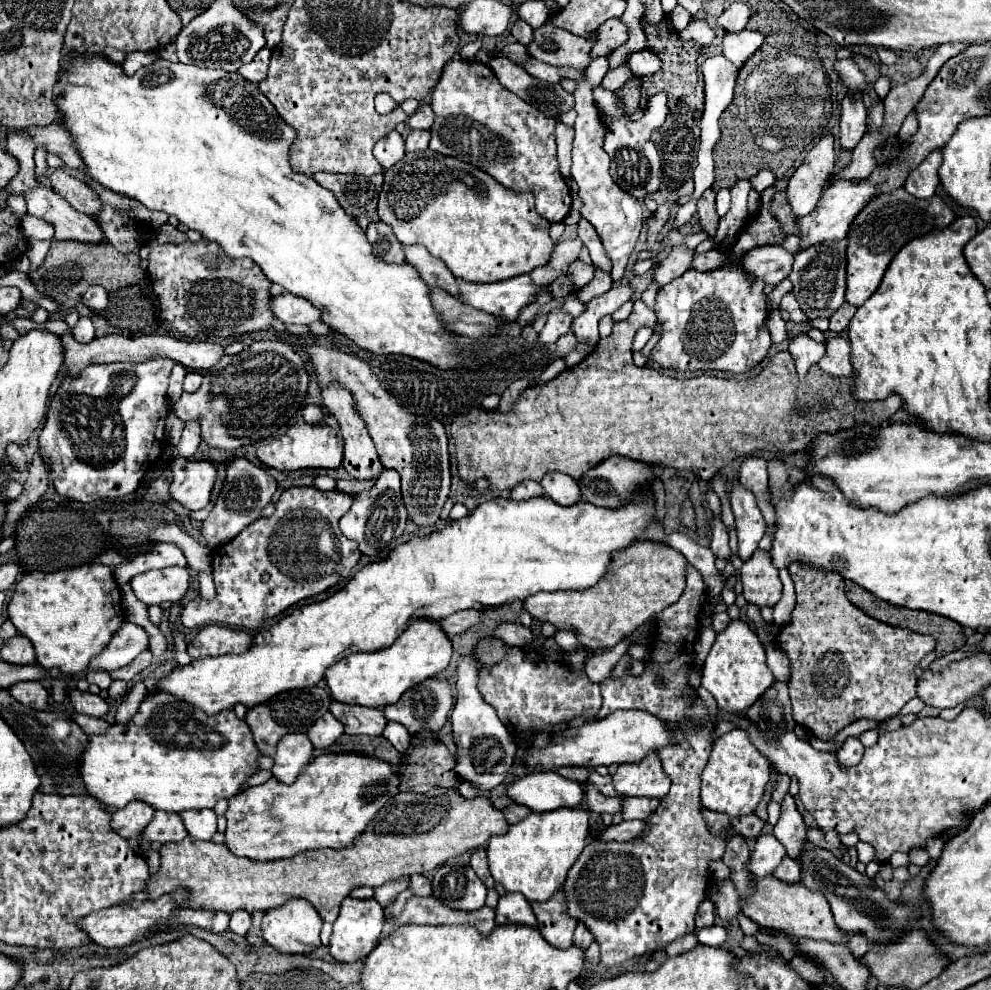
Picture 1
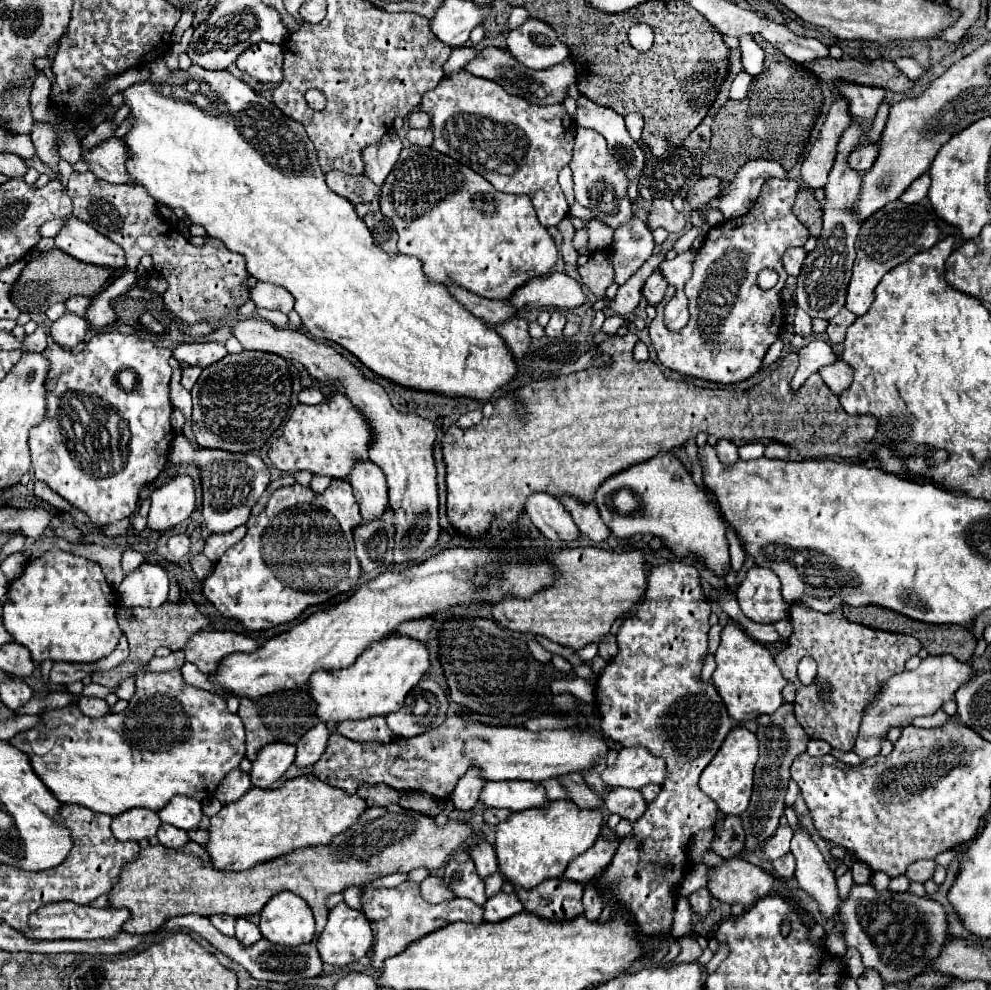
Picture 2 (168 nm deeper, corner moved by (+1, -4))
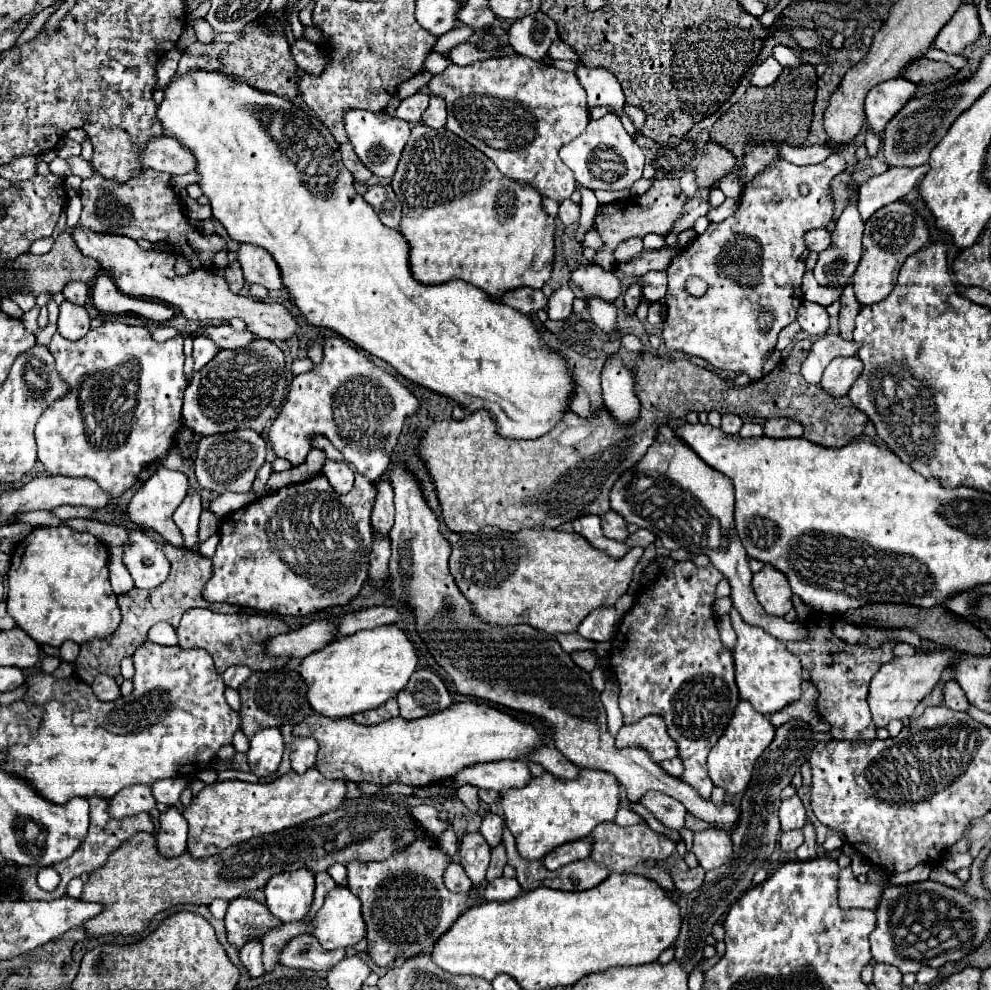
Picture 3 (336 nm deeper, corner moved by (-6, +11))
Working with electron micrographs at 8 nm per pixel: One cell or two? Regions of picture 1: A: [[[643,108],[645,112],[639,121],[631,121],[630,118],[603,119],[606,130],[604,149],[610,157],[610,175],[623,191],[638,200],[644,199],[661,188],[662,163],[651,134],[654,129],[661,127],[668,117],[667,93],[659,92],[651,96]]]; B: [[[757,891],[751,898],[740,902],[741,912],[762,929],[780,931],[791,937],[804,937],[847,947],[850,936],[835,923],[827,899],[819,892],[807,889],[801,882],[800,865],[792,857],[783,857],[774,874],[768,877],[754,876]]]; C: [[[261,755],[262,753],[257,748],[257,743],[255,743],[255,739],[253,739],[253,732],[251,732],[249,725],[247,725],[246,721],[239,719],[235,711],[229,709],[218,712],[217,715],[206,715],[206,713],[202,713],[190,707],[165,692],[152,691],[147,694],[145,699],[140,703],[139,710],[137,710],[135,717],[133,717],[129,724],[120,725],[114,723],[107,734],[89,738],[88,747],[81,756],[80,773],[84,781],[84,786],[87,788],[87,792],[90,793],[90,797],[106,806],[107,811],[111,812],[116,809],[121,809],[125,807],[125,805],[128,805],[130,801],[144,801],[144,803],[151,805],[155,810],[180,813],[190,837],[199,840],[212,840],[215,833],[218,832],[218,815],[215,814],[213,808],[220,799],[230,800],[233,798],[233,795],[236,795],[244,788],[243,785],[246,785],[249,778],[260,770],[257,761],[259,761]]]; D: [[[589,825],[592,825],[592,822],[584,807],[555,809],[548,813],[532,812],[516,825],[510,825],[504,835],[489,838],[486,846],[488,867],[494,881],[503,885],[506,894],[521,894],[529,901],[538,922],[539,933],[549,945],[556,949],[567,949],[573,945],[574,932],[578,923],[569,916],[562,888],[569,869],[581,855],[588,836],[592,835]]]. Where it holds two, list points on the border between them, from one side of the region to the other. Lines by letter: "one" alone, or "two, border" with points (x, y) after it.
A: one
B: two, border (773, 876), (785, 882), (800, 882)
C: two, border (212, 809), (208, 807), (191, 808), (180, 814)
D: two, border (561, 890), (557, 890), (546, 901), (536, 901), (531, 904)

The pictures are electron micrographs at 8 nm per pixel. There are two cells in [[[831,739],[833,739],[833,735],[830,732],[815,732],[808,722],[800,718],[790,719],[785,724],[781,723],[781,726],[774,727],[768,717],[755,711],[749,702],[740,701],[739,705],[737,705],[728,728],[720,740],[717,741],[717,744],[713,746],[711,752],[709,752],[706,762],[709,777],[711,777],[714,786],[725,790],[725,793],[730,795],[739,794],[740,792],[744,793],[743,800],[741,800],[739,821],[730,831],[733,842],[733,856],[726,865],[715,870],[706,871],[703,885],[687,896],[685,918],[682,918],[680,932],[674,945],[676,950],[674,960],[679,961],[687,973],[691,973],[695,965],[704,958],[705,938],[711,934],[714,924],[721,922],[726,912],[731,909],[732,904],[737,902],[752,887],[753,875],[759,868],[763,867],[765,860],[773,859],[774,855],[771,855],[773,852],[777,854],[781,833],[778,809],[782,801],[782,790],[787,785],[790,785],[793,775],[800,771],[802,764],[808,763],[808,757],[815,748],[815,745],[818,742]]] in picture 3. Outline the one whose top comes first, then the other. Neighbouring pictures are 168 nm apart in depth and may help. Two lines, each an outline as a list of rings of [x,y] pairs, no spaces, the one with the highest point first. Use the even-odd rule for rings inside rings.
[[[740,701],[728,728],[707,757],[706,766],[713,785],[725,790],[726,794],[744,793],[751,781],[755,762],[773,742],[775,730],[768,717],[755,711],[749,702]]]
[[[793,718],[776,727],[775,737],[763,755],[755,762],[749,785],[741,800],[739,821],[730,831],[733,842],[733,856],[724,866],[706,871],[705,880],[700,888],[687,896],[687,910],[682,918],[680,932],[675,941],[675,959],[691,973],[701,959],[706,947],[705,938],[712,932],[715,923],[721,922],[732,904],[737,902],[752,887],[753,875],[763,867],[765,860],[774,858],[778,852],[781,833],[779,811],[782,801],[781,792],[790,785],[793,775],[800,771],[802,764],[808,763],[810,752],[818,742],[833,739],[830,732],[815,732],[808,722]]]

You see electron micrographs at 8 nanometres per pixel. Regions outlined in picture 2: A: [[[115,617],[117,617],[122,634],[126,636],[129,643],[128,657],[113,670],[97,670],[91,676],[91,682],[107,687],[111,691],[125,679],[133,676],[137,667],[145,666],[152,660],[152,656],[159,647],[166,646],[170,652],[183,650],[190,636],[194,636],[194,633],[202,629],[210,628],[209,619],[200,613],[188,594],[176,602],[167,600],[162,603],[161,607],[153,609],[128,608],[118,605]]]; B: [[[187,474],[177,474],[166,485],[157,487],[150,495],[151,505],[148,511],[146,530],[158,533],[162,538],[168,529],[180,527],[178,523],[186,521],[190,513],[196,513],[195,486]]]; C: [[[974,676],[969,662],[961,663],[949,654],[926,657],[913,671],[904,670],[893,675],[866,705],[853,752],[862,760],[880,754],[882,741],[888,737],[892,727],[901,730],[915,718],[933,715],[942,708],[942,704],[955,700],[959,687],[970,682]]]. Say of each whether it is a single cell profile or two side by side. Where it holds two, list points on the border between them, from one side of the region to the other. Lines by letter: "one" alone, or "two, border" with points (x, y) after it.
A: one
B: one
C: one

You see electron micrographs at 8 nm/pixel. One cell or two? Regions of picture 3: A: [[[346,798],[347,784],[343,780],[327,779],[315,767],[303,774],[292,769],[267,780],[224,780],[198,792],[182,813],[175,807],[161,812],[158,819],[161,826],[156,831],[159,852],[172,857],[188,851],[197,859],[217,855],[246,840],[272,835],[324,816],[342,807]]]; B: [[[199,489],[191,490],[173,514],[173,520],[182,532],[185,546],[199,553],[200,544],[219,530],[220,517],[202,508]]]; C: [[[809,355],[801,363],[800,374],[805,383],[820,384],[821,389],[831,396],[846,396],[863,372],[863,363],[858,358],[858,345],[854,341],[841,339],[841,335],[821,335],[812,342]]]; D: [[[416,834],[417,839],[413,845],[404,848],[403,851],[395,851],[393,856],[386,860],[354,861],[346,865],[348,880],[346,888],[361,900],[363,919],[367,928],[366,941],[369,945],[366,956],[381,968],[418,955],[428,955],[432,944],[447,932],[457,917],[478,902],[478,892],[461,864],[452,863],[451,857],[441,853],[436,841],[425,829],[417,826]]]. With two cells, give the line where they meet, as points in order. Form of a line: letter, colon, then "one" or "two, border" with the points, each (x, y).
A: two, border (182, 812), (187, 822), (186, 850)
B: two, border (203, 509), (199, 514), (196, 531), (197, 541), (188, 548)
C: two, border (855, 355), (835, 357), (822, 371), (820, 383)
D: two, border (451, 862), (442, 874), (444, 884), (452, 891), (464, 892), (473, 889)

